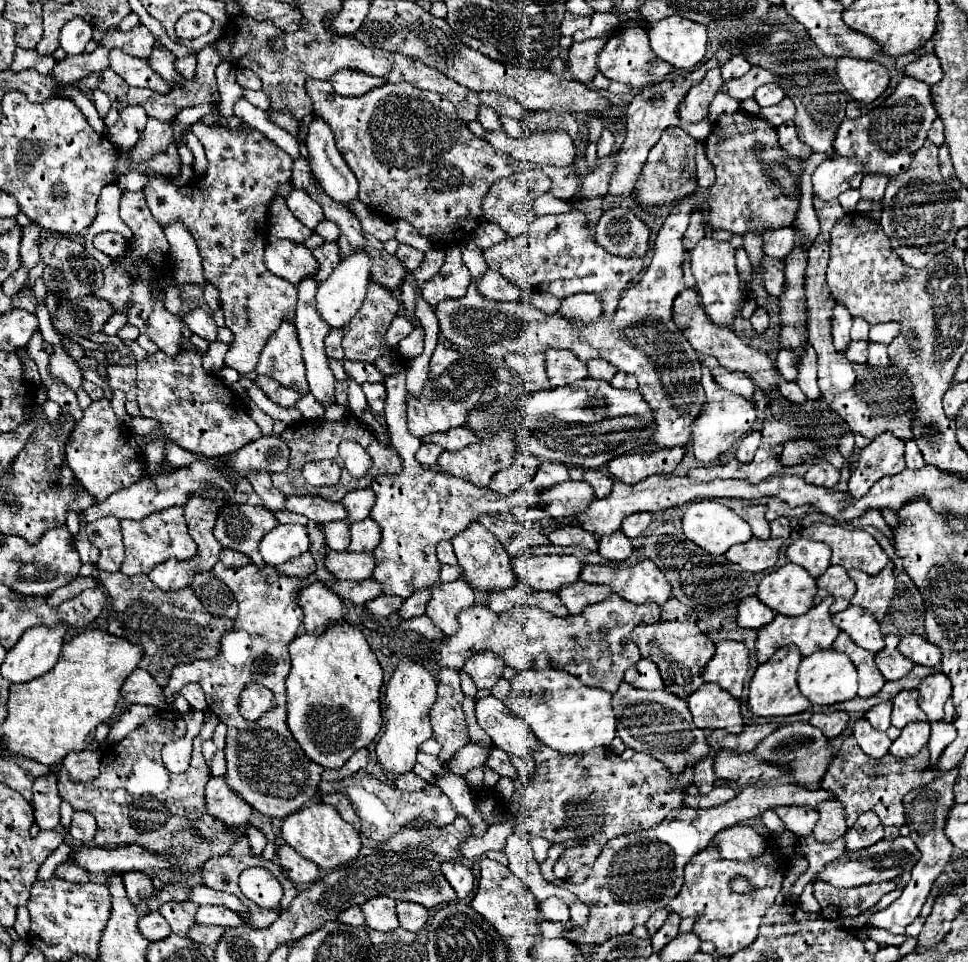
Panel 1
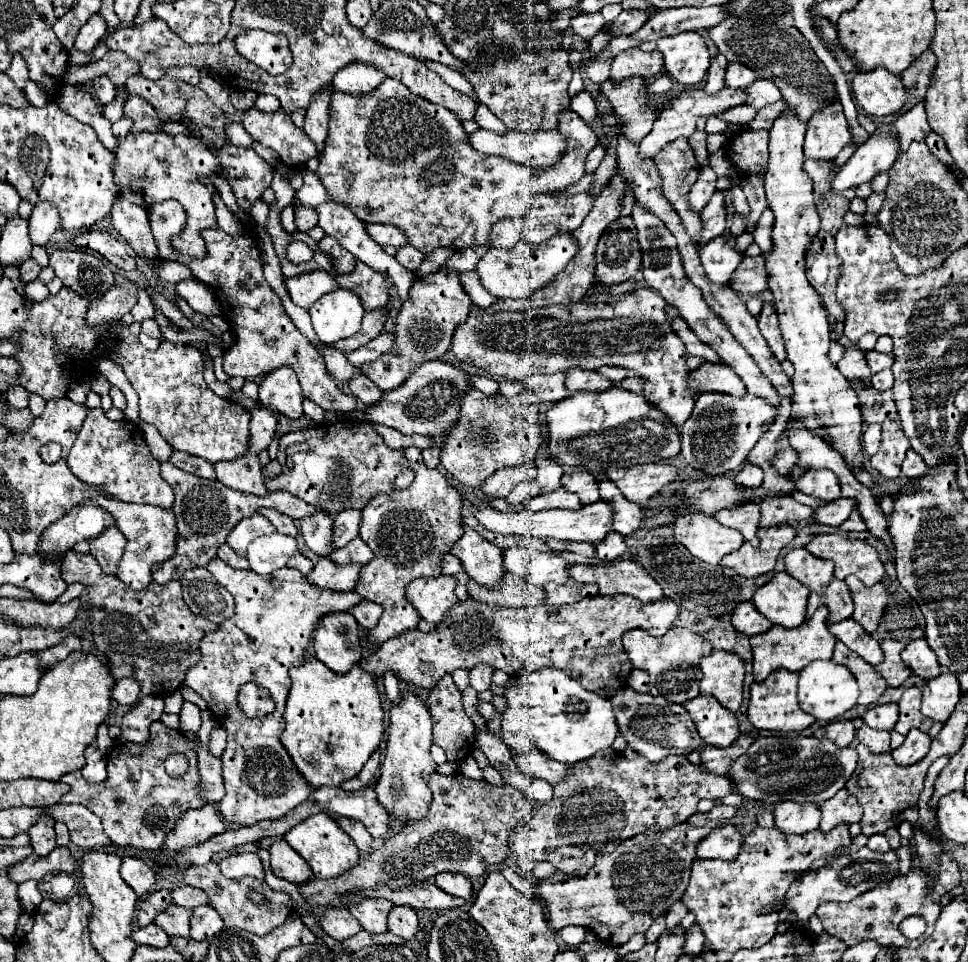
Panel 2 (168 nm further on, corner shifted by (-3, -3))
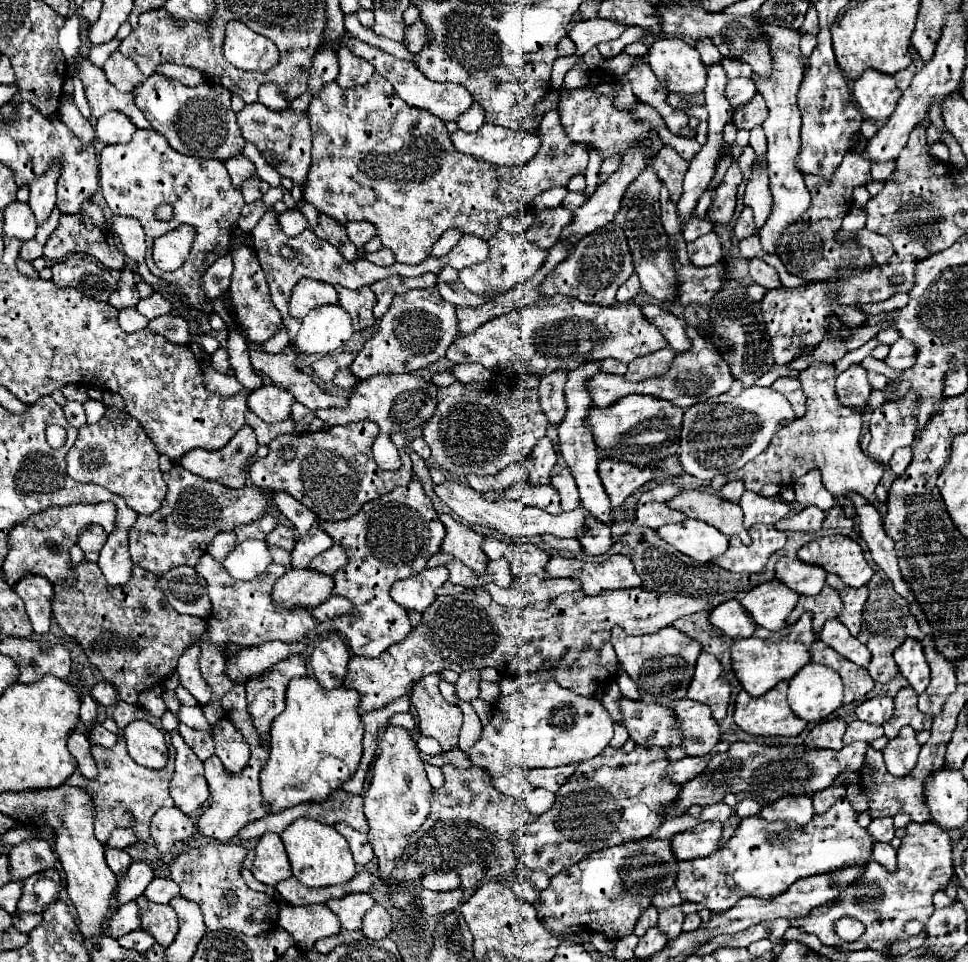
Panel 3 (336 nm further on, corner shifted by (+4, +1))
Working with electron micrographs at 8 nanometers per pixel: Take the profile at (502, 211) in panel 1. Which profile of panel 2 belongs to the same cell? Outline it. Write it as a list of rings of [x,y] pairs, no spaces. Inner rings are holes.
[[[540,193],[534,199],[528,215],[524,217],[524,235],[526,243],[542,243],[558,231],[574,231],[580,227],[584,217],[594,205],[594,195],[560,195],[560,193]]]

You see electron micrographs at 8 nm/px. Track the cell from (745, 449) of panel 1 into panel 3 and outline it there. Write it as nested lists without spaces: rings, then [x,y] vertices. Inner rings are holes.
[[[731,481],[731,483],[727,483],[727,485],[721,489],[721,497],[723,497],[725,501],[739,503],[743,491],[745,491],[745,485],[743,485],[741,481]]]

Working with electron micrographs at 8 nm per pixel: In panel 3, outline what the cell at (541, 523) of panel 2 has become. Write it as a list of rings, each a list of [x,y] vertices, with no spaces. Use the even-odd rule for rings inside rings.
[[[449,479],[441,485],[433,487],[435,495],[449,505],[449,509],[453,513],[457,513],[461,519],[465,519],[469,525],[487,525],[495,531],[499,531],[501,535],[513,535],[513,537],[533,537],[533,535],[555,535],[555,537],[577,537],[585,531],[583,521],[585,521],[585,509],[577,507],[575,511],[569,513],[561,513],[561,515],[549,515],[537,507],[527,507],[519,501],[509,501],[509,499],[497,499],[497,501],[489,501],[485,499],[481,493],[469,489],[467,485],[463,485],[457,479]]]

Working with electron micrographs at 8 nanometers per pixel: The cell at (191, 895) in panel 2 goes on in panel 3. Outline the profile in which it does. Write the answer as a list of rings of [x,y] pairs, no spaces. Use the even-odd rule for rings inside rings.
[[[155,877],[155,879],[147,885],[147,889],[145,889],[143,895],[145,895],[149,901],[153,901],[153,903],[167,903],[167,901],[171,901],[173,897],[179,895],[179,889],[177,889],[177,885],[175,885],[171,879],[167,879],[167,877]]]

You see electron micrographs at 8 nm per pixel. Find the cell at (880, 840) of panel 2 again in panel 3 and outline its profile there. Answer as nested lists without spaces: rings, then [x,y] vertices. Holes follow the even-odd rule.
[[[875,843],[873,859],[891,873],[897,869],[897,851],[889,843]]]

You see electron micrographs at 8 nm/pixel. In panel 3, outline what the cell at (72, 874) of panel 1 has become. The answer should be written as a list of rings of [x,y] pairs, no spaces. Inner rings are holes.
[[[55,869],[37,873],[23,881],[23,895],[17,903],[17,913],[41,913],[59,897],[61,879]]]

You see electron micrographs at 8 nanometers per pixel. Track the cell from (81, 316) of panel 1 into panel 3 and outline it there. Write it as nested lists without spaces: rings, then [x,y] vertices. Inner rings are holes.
[[[119,281],[119,287],[115,293],[111,293],[109,297],[109,305],[117,307],[117,309],[125,309],[125,307],[137,307],[139,303],[139,293],[135,289],[135,285],[131,283],[123,283]]]

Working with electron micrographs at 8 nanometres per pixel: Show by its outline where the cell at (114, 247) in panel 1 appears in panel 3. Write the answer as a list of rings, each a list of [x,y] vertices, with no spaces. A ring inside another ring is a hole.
[[[85,201],[85,205],[81,207],[81,213],[75,215],[61,215],[57,229],[49,235],[45,247],[43,247],[43,257],[51,259],[51,261],[61,261],[63,257],[69,257],[73,253],[83,253],[83,255],[91,255],[95,257],[99,263],[103,263],[109,269],[117,269],[121,271],[125,267],[125,255],[121,253],[121,249],[117,247],[113,235],[105,229],[105,215],[103,209],[93,201]]]

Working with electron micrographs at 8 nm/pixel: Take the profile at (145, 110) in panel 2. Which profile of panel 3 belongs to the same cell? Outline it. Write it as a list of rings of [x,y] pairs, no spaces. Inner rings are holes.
[[[109,111],[101,119],[97,119],[95,133],[97,133],[97,139],[101,139],[101,143],[105,145],[129,143],[135,133],[135,125],[123,113]]]

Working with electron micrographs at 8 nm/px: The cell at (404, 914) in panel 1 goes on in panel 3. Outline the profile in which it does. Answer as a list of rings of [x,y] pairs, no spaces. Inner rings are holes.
[[[373,905],[365,913],[363,925],[361,925],[361,931],[365,937],[383,939],[391,933],[391,929],[393,929],[393,921],[391,921],[391,915],[387,913],[387,909],[383,905]]]

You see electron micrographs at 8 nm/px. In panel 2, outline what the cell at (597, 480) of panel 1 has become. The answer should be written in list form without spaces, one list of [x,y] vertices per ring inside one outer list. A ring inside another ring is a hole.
[[[564,467],[564,477],[562,477],[562,487],[568,491],[576,493],[584,505],[594,503],[600,499],[598,491],[598,481],[592,473],[588,471],[574,471],[574,467]]]

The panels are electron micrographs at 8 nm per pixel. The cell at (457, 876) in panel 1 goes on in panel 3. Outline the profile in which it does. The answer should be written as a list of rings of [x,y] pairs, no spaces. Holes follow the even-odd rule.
[[[433,871],[421,877],[421,887],[429,891],[451,891],[459,887],[459,877],[453,871]]]

